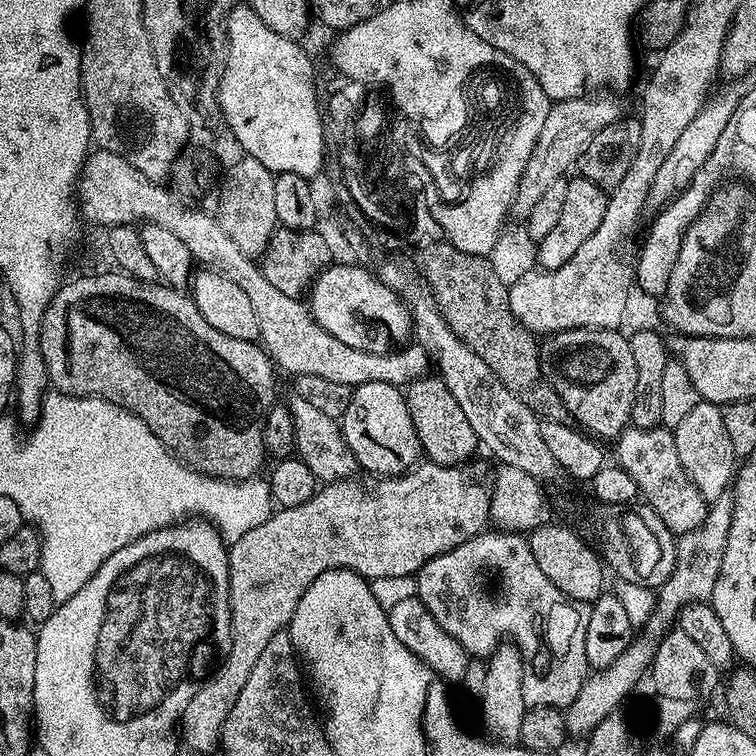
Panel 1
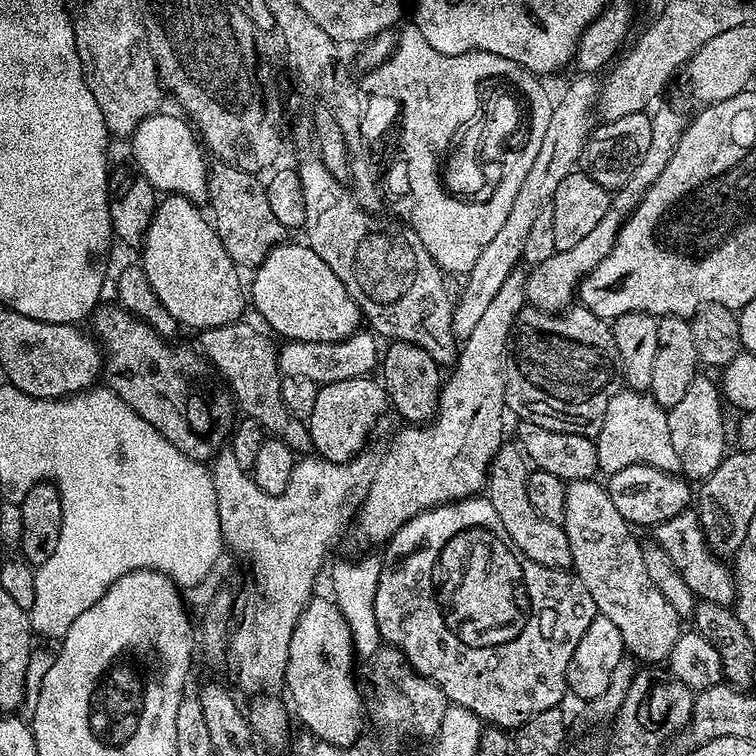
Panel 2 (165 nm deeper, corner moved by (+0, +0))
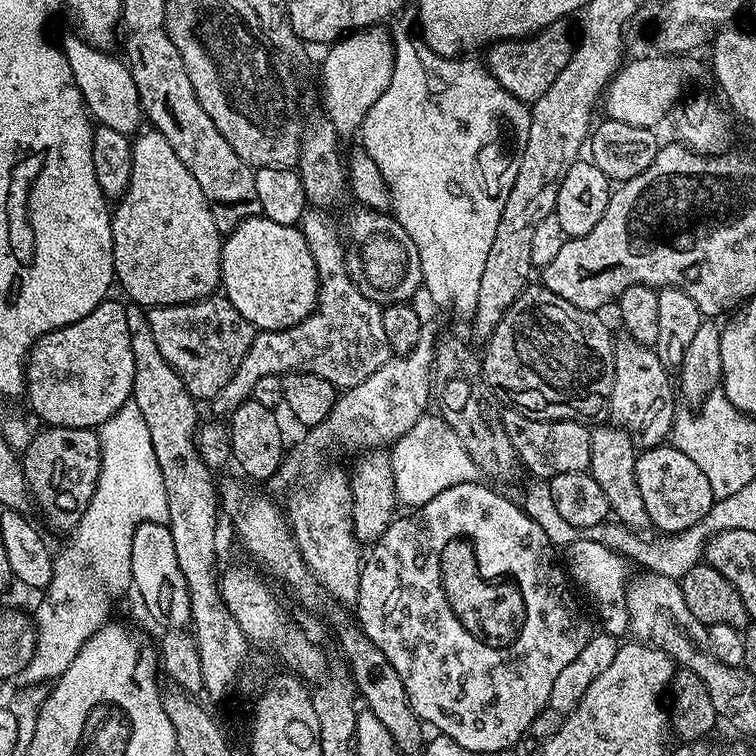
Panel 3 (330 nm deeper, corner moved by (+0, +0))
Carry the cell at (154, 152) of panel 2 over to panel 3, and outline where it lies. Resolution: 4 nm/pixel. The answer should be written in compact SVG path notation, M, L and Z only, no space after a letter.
M73 34L62 40L62 47L91 119L97 125L110 130L135 133L141 127L140 120L142 124L142 109L138 98L138 86L134 86L132 69L127 63L120 58L115 60L110 56L112 54L103 48L95 48L79 34Z

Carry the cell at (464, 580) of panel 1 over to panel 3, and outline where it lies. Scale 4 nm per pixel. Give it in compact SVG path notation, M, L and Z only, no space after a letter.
M481 482L450 486L450 490L442 490L442 494L434 494L430 502L423 508L409 511L409 516L401 515L393 519L388 529L371 545L372 553L363 557L360 565L360 581L358 582L358 598L354 605L354 615L360 629L386 654L390 666L398 670L398 678L402 678L402 686L406 686L406 698L414 710L414 714L425 725L433 724L435 731L442 736L450 737L458 746L466 746L466 750L474 750L477 754L484 752L507 753L526 734L526 726L538 718L543 708L548 707L550 690L554 687L558 674L578 658L582 646L586 646L590 629L588 620L580 613L572 592L568 589L569 577L556 565L557 549L546 538L546 530L538 526L519 503L507 500L500 492L487 488Z

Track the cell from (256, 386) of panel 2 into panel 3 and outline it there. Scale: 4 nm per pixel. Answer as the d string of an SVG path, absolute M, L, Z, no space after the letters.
M220 294L195 300L193 304L152 306L147 309L146 315L154 342L158 342L158 350L162 350L166 362L174 366L178 378L182 378L186 390L197 402L211 401L218 390L230 382L258 331Z

